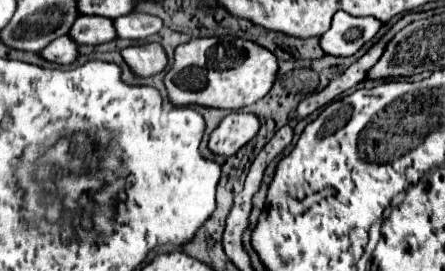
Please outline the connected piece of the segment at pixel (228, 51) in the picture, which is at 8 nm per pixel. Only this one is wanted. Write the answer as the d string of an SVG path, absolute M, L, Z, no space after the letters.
M212 36L190 40L174 50L174 62L164 74L168 100L174 106L208 106L220 110L240 110L264 98L278 72L276 56L244 38Z

